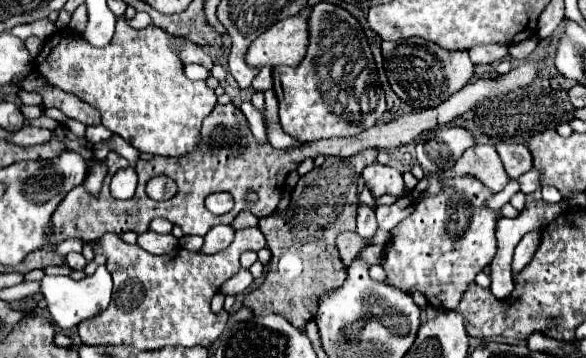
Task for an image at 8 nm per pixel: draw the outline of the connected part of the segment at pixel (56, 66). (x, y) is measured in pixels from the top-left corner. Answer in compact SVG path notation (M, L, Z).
M123 16L117 18L115 36L105 48L95 48L79 32L63 28L43 42L35 70L47 84L97 108L103 126L139 152L183 156L195 148L201 122L215 108L217 96L203 80L191 82L185 76L183 64L171 48L177 38L185 40L153 24L145 30L135 30Z

